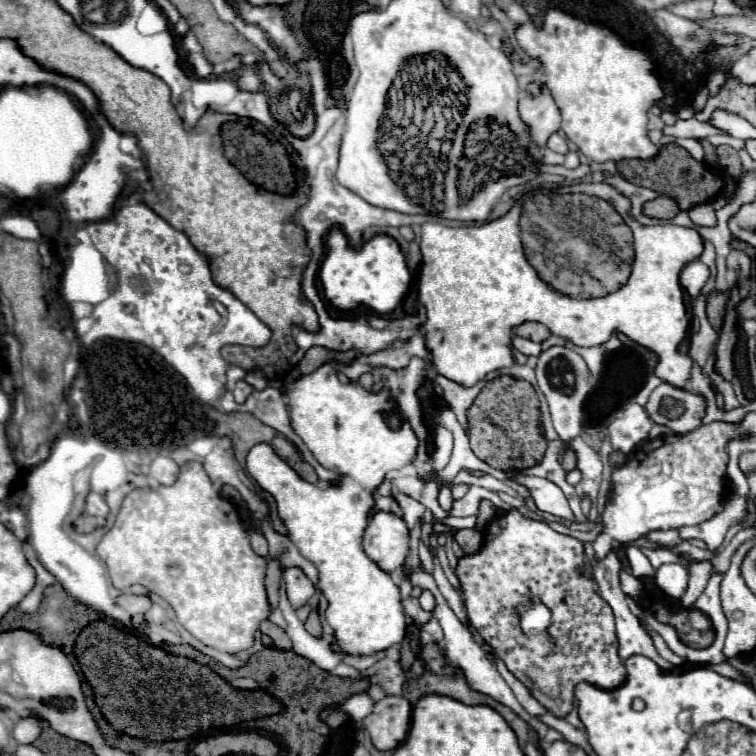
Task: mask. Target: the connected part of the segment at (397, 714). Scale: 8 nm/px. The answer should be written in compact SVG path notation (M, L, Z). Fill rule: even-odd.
M384 696L374 704L370 716L360 722L360 728L370 734L372 744L378 750L398 748L410 728L412 706L402 696Z

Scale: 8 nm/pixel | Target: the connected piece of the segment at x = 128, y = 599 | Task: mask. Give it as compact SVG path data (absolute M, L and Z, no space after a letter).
M120 594L116 598L118 606L122 606L128 614L144 614L146 610L150 610L152 600L148 596L134 596L134 594Z

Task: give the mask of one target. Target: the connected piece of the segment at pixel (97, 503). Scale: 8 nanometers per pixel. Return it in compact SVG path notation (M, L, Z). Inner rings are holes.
M90 492L88 498L86 498L86 514L90 516L96 516L96 518L106 518L110 512L106 500L102 494L96 494L96 492Z

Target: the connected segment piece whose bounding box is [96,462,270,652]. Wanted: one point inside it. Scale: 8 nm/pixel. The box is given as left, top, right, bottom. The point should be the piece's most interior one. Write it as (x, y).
(185, 542)

